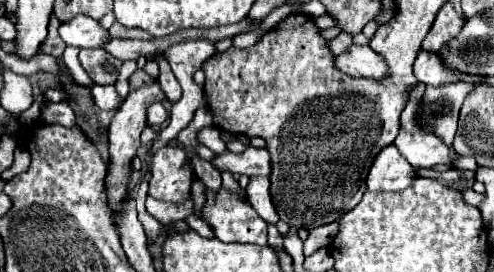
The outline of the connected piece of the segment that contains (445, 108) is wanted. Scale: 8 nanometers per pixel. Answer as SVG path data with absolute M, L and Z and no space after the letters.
M452 83L444 87L426 87L420 117L424 121L432 121L436 125L436 135L446 141L446 145L452 145L458 113L464 97L472 91L472 83Z

